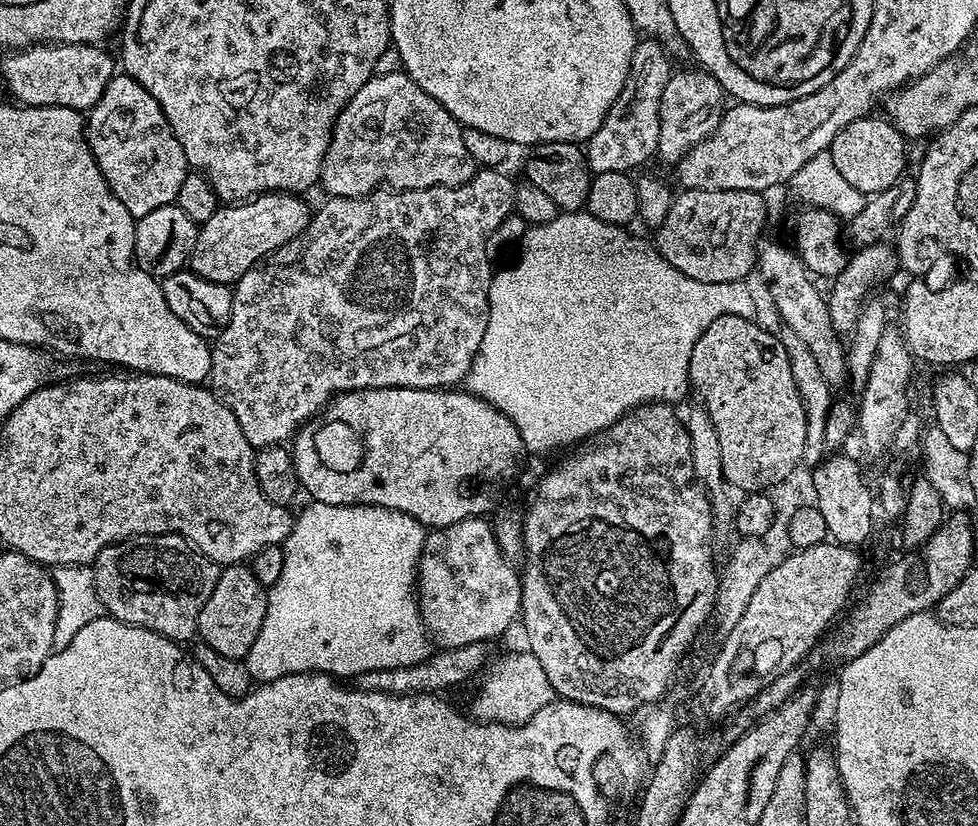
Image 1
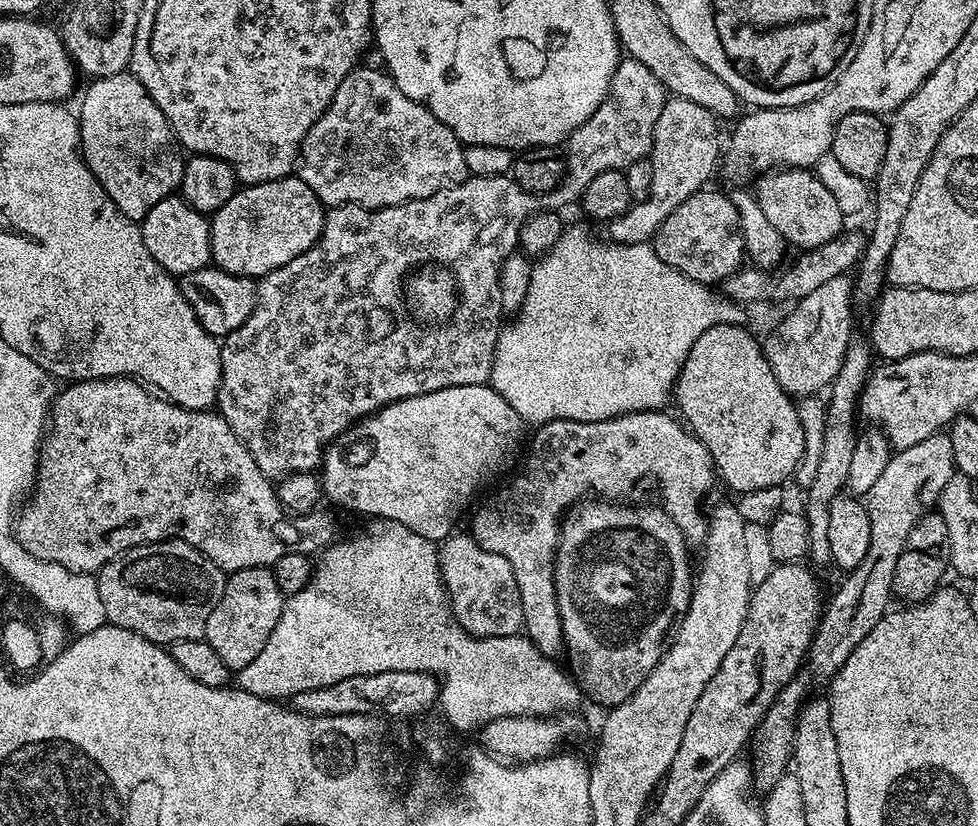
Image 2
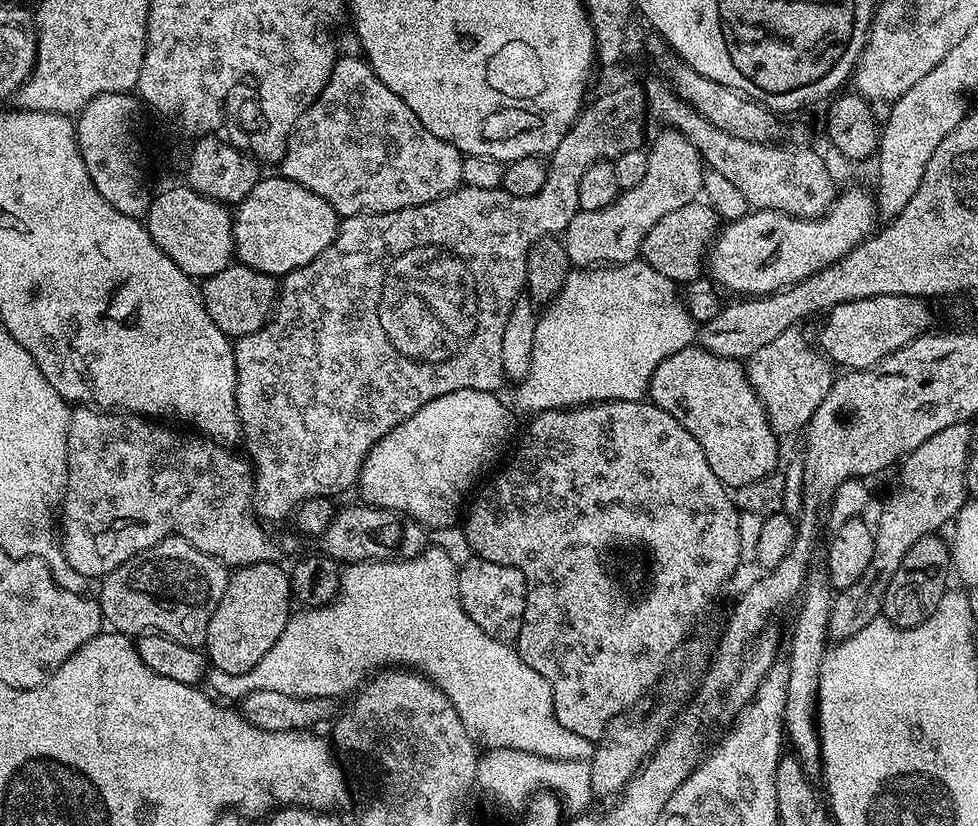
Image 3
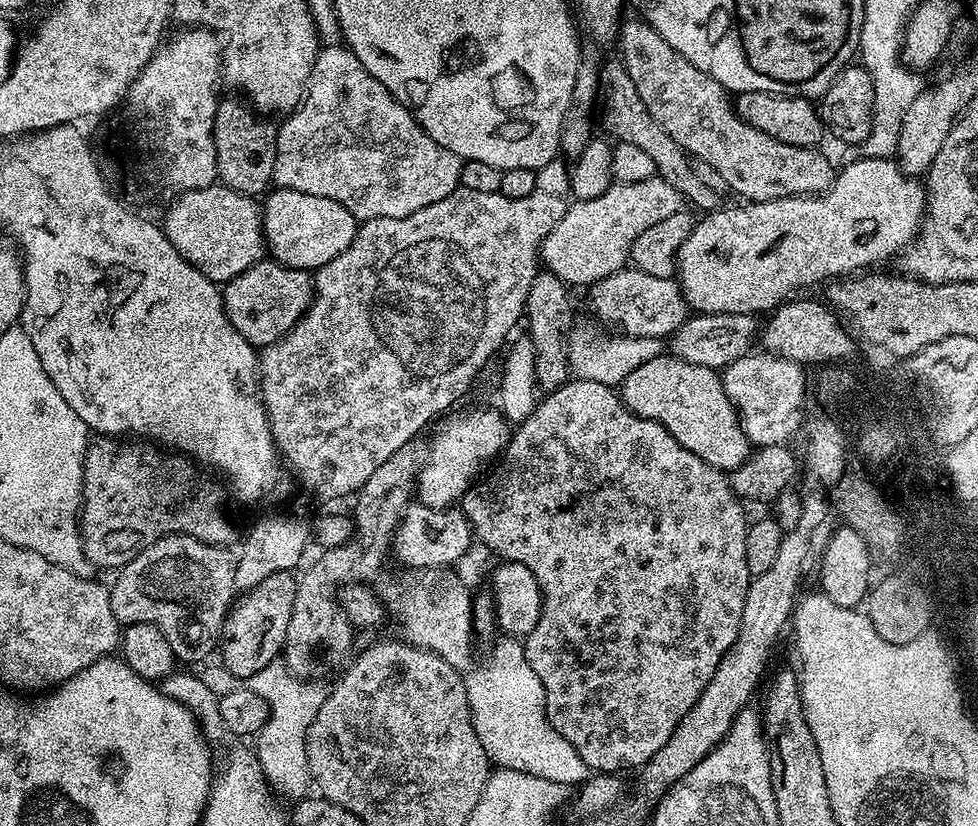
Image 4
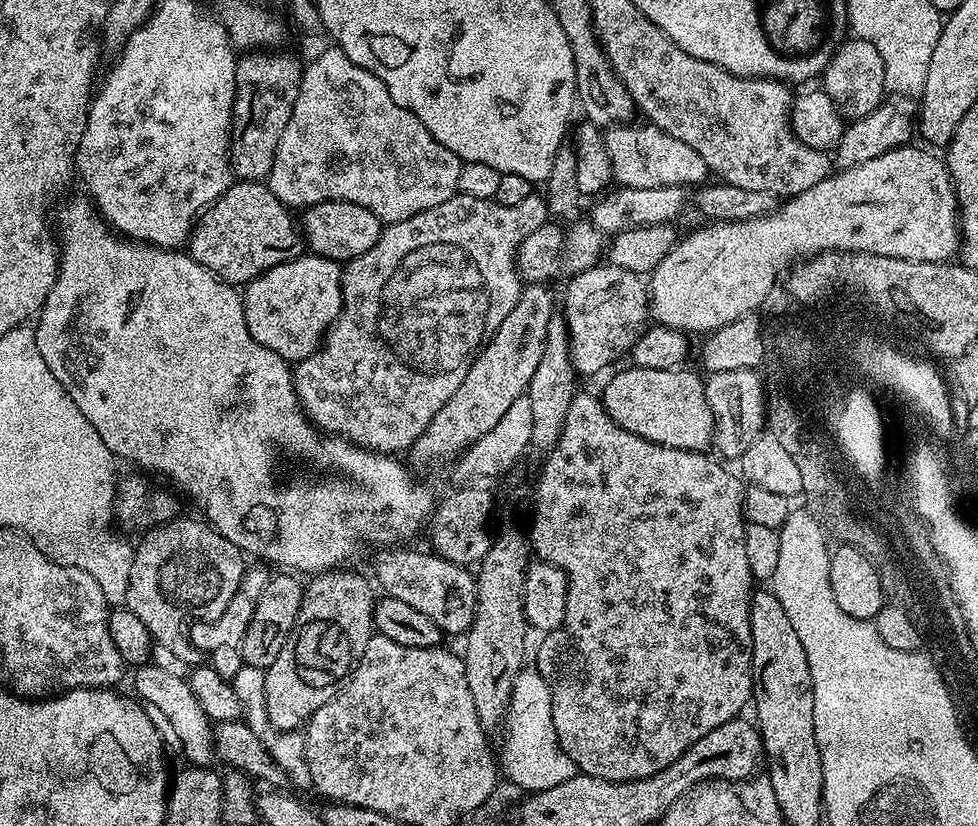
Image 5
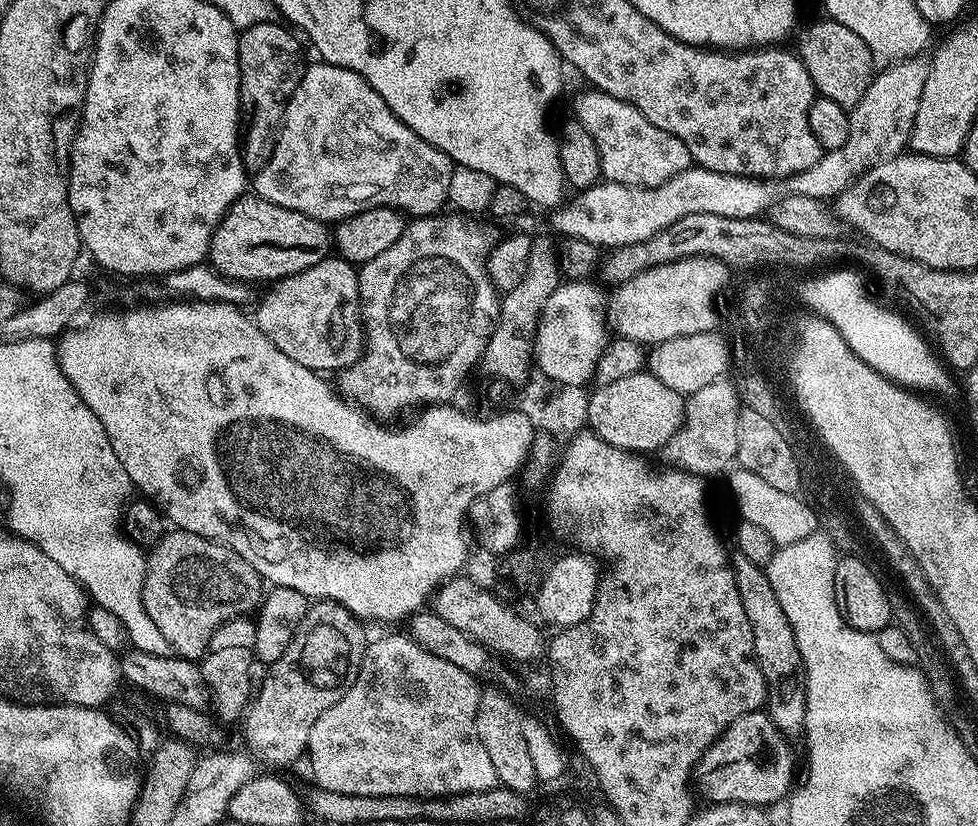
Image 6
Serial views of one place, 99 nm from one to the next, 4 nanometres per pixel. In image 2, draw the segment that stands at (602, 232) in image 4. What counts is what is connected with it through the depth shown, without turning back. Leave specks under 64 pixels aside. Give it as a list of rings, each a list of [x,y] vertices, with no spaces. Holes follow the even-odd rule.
[[[672,96],[662,106],[662,114],[658,114],[658,123],[654,126],[654,138],[652,139],[652,151],[650,153],[650,171],[646,176],[646,198],[640,198],[633,203],[632,207],[626,210],[618,218],[607,221],[607,239],[613,244],[646,244],[656,235],[658,226],[686,202],[693,194],[701,191],[704,184],[712,176],[712,171],[717,171],[718,161],[722,156],[722,140],[716,137],[716,124],[718,118],[706,110],[706,106],[698,106],[698,102],[690,102],[681,96]]]

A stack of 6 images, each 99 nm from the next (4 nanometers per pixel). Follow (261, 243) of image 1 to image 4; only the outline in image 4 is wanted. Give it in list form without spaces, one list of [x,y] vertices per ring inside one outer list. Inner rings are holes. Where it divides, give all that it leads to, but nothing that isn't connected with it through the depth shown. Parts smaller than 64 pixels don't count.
[[[273,187],[263,197],[264,242],[271,259],[287,268],[315,270],[326,266],[350,242],[354,242],[358,221],[346,206],[334,202],[334,198],[318,198],[302,190]]]

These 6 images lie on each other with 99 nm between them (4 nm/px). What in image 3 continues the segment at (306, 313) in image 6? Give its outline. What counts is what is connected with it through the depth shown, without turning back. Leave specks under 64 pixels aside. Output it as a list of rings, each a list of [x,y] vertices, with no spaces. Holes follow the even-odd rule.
[[[233,262],[226,270],[218,270],[218,274],[207,277],[200,293],[206,314],[210,314],[214,326],[229,338],[239,338],[254,334],[271,317],[278,299],[278,280],[275,276],[267,276],[265,272]]]

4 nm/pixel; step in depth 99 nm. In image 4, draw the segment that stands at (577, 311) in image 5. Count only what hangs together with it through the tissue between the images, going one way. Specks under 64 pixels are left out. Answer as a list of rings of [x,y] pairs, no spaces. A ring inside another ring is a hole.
[[[625,266],[619,272],[602,278],[587,289],[588,308],[597,316],[597,321],[605,320],[612,328],[625,336],[645,336],[646,338],[671,337],[687,322],[690,309],[676,278],[654,278],[635,266]]]

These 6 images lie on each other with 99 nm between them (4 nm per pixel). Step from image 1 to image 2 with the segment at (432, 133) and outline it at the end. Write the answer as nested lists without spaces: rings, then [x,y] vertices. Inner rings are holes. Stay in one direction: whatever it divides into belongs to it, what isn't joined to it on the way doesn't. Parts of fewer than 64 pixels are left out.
[[[357,66],[350,74],[346,74],[346,78],[342,78],[342,86],[338,86],[330,106],[306,134],[303,144],[300,146],[298,175],[302,182],[306,182],[306,186],[310,186],[310,190],[314,190],[320,203],[328,208],[338,208],[341,204],[361,204],[363,208],[389,208],[395,204],[404,204],[408,200],[430,198],[430,194],[443,188],[453,188],[455,184],[460,184],[468,179],[464,149],[465,145],[461,144],[460,139],[454,134],[454,130],[450,130],[450,126],[446,126],[442,122],[438,122],[438,118],[434,118],[432,111],[424,104],[414,102],[414,98],[406,98],[406,94],[402,94],[402,90],[396,88],[396,83],[387,71],[379,72],[371,66]]]

